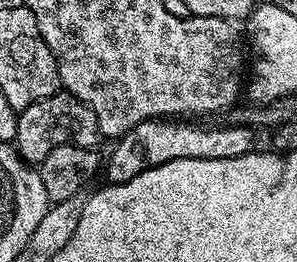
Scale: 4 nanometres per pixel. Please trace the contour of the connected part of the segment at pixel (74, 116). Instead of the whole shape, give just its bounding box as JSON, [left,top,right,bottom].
[16,93,103,165]

